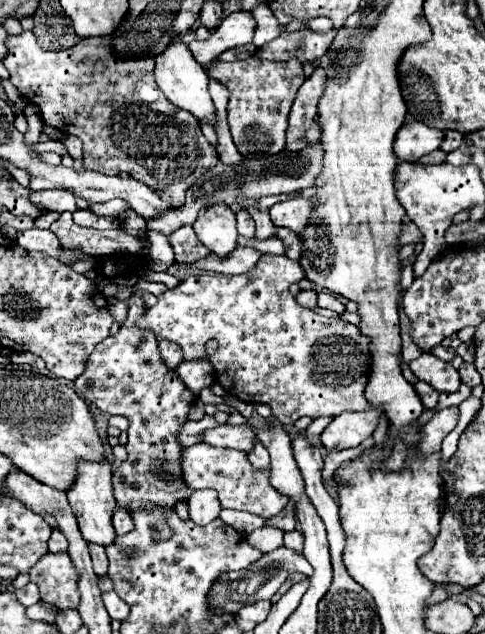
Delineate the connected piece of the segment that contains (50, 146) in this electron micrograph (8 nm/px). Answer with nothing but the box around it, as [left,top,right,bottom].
[34,139,67,157]

